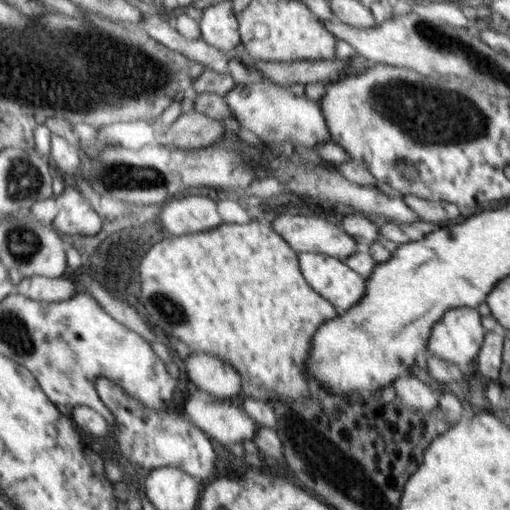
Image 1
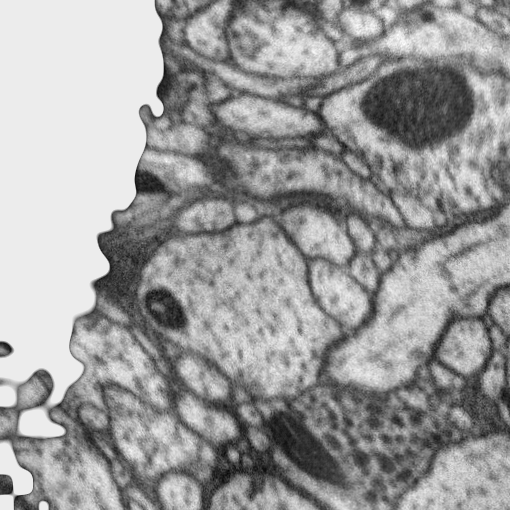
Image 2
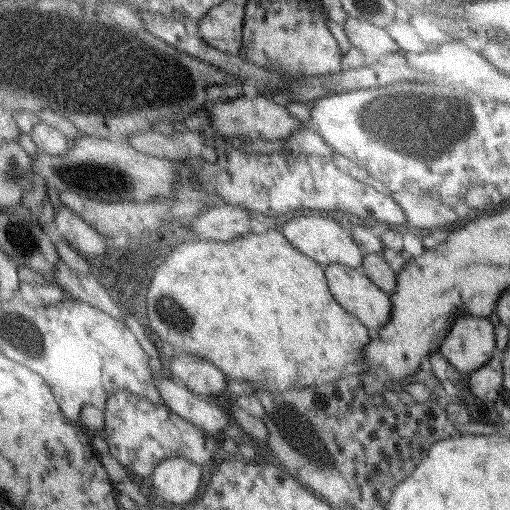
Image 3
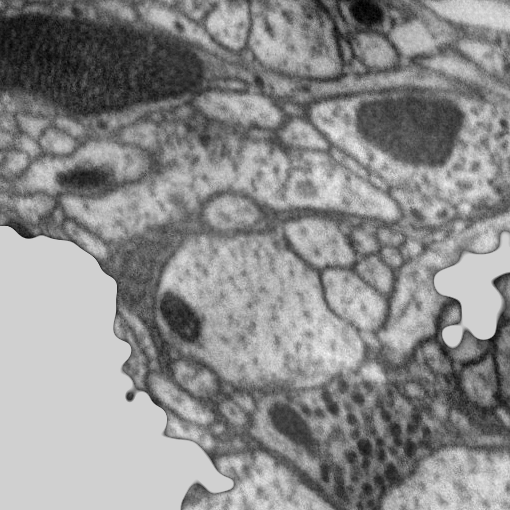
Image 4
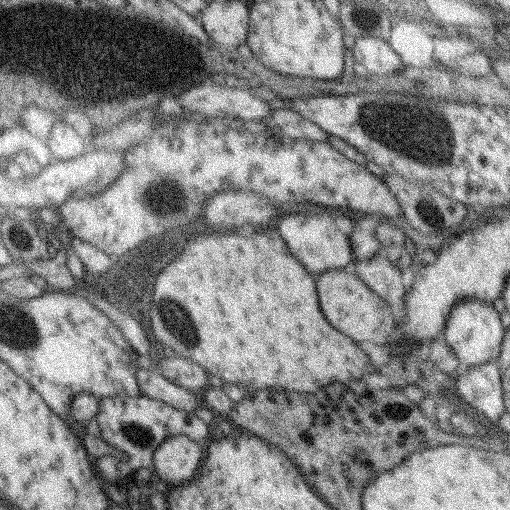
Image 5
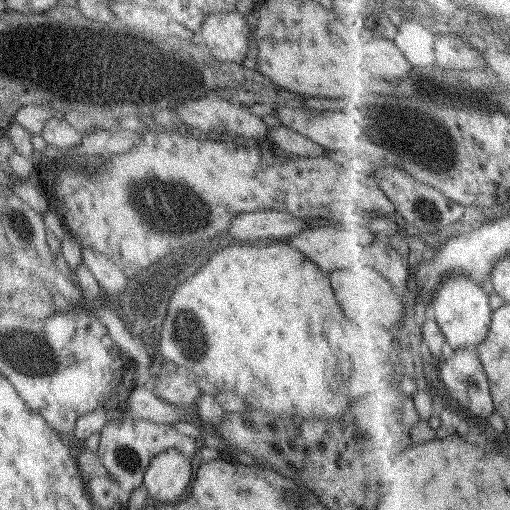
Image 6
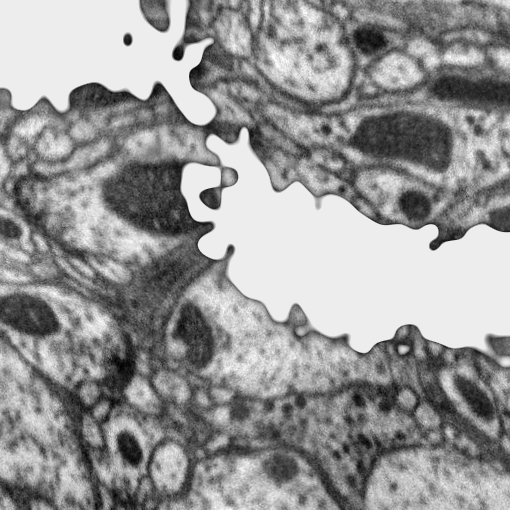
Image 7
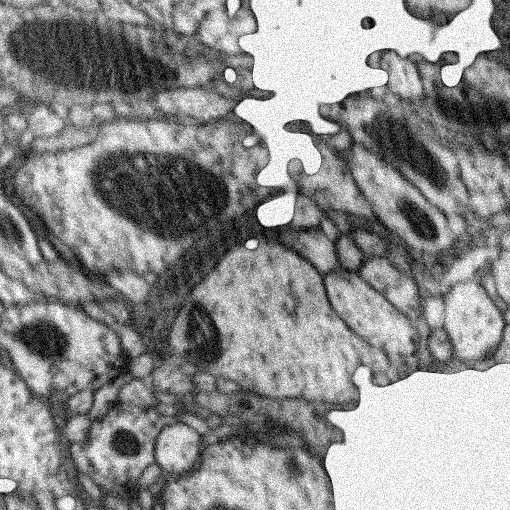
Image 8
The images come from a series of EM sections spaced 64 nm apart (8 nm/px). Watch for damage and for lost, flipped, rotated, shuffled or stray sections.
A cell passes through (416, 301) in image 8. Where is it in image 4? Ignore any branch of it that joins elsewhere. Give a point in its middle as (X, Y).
(370, 268)

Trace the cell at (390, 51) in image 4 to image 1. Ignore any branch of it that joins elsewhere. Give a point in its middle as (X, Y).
(350, 12)

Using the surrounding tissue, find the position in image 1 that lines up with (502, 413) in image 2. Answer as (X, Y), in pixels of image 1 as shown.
(496, 404)

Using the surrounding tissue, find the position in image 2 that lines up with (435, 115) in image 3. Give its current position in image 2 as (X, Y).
(426, 100)

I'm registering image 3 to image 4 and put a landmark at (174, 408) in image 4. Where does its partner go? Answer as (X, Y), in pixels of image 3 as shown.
(171, 406)

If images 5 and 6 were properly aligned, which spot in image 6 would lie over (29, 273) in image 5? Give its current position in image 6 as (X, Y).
(40, 286)

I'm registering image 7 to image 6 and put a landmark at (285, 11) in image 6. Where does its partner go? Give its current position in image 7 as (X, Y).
(281, 12)

